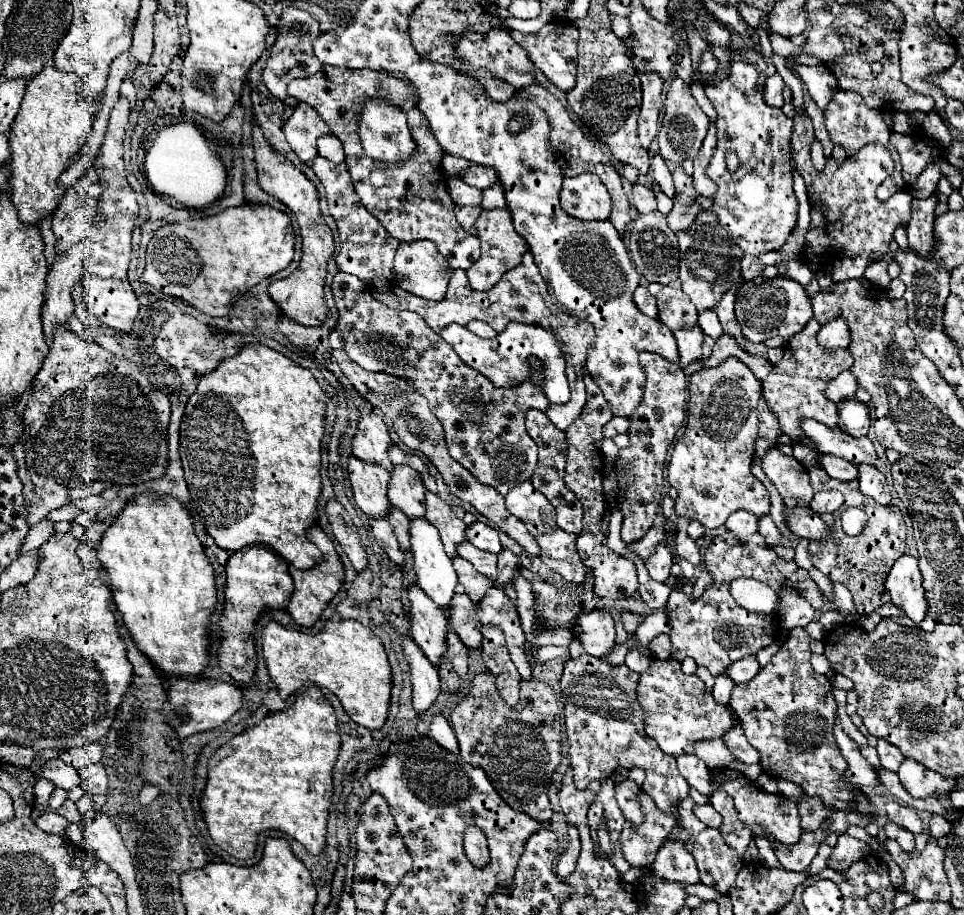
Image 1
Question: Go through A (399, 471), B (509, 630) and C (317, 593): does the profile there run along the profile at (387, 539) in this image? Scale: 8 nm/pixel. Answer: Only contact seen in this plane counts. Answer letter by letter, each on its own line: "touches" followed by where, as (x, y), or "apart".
A: apart
B: apart
C: apart

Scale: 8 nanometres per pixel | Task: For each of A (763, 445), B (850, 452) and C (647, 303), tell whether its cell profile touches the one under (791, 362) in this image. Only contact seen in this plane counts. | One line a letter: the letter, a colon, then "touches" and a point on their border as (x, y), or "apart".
A: touches (773, 412)
B: touches (815, 420)
C: apart

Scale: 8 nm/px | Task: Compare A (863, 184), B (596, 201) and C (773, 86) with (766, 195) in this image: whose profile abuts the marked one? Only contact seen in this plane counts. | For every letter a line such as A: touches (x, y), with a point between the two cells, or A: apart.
A: touches (790, 138)
B: apart
C: touches (766, 101)

